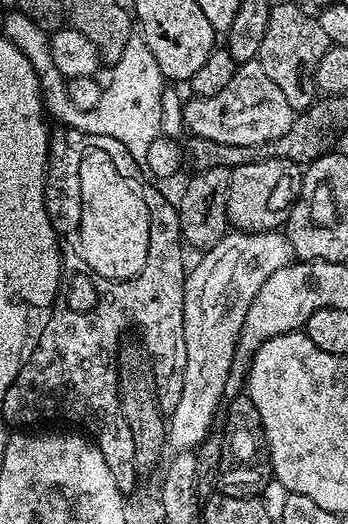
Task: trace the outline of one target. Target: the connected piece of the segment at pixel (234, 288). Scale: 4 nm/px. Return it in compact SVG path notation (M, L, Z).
M268 230L243 234L240 232L226 233L210 250L204 251L197 263L192 263L185 276L185 291L183 292L183 336L187 348L187 364L183 372L183 392L179 392L179 404L167 418L167 446L176 452L196 448L214 429L213 417L217 414L217 405L221 397L227 394L229 375L233 372L233 359L237 356L237 341L243 328L243 320L247 320L247 308L251 308L251 300L263 288L267 276L271 272L279 272L279 268L288 266L294 257L284 233Z

